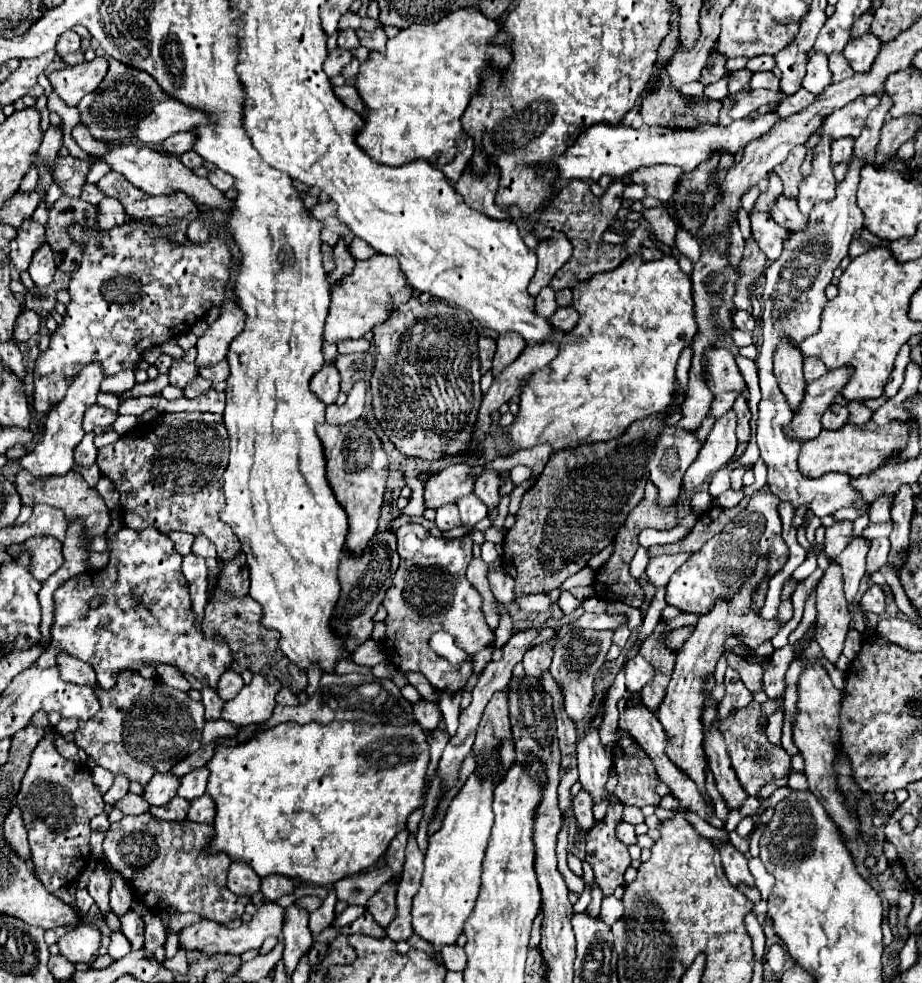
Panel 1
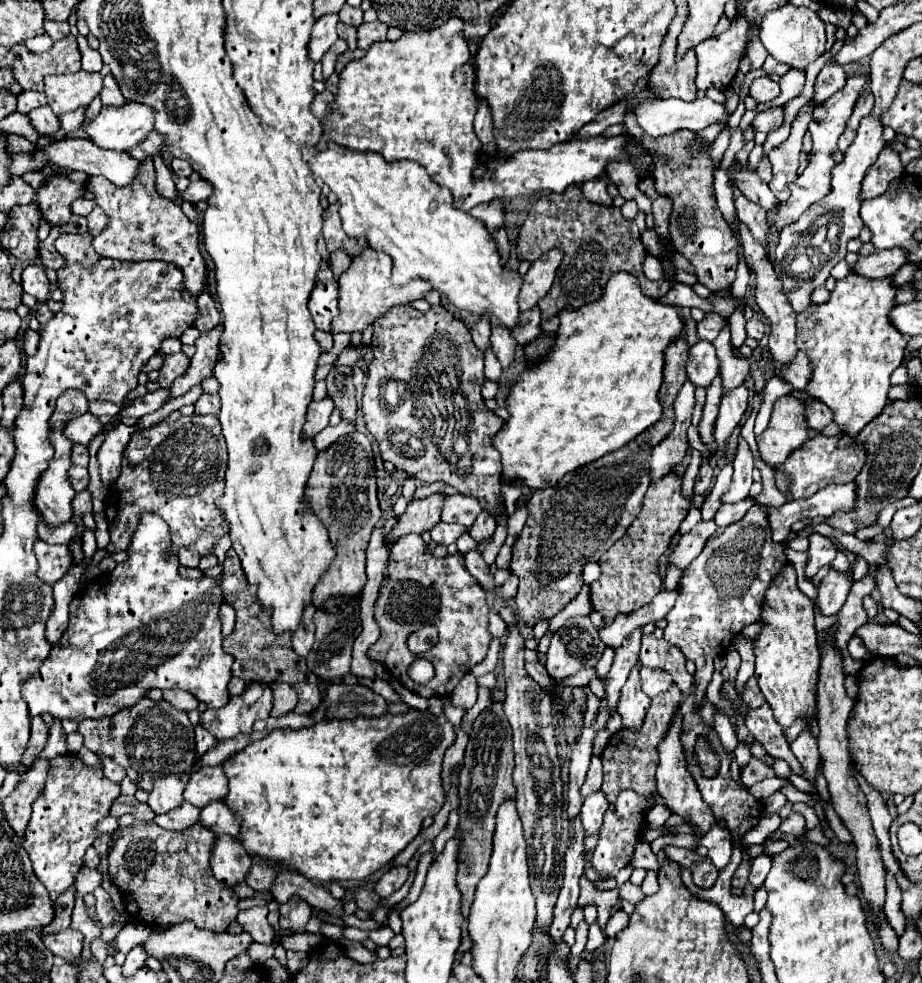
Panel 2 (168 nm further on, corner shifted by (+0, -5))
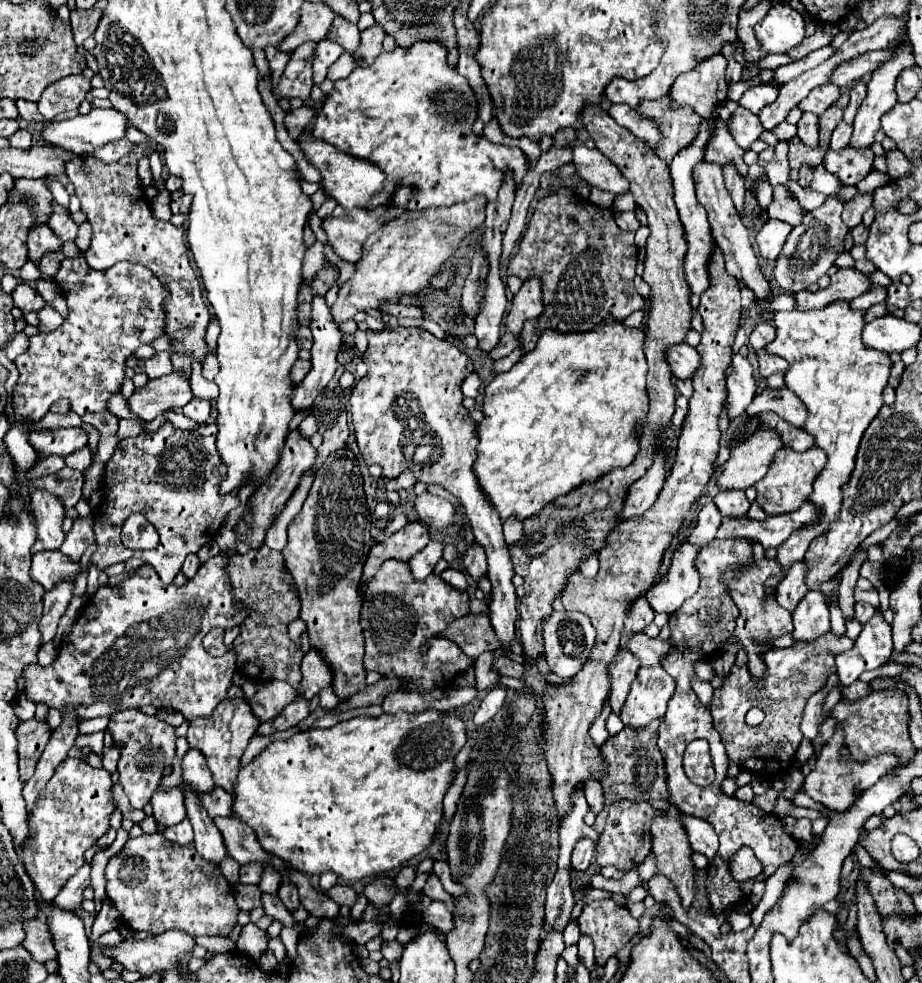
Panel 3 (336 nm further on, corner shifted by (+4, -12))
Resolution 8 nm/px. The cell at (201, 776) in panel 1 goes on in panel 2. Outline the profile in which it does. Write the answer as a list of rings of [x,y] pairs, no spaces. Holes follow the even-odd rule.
[[[217,765],[217,767],[201,767],[197,773],[191,775],[183,797],[191,805],[203,809],[205,803],[225,799],[227,791],[229,791],[227,777],[225,777],[221,765]]]

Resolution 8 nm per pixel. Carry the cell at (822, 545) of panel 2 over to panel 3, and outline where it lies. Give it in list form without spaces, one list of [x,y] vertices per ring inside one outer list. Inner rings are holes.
[[[805,560],[793,564],[787,574],[781,578],[781,582],[777,584],[777,602],[793,612],[797,602],[801,602],[801,598],[809,592],[809,588],[805,586]]]

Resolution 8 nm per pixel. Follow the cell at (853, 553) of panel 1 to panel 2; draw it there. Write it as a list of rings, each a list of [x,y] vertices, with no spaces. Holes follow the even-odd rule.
[[[829,569],[827,577],[817,585],[817,599],[815,607],[821,615],[837,615],[847,599],[847,593],[851,589],[851,579],[847,573],[837,573]]]

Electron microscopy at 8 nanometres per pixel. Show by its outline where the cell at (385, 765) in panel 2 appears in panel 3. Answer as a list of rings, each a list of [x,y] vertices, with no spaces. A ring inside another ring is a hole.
[[[437,710],[427,712],[397,712],[397,714],[383,714],[379,718],[369,716],[357,716],[345,722],[335,724],[333,728],[313,728],[307,732],[297,732],[287,740],[273,740],[265,746],[265,750],[255,756],[249,764],[239,768],[239,776],[233,788],[233,816],[241,818],[247,826],[251,826],[257,834],[257,840],[261,842],[265,852],[271,852],[279,858],[283,858],[291,868],[303,872],[303,874],[323,874],[323,872],[335,872],[345,882],[357,882],[363,878],[369,878],[373,874],[389,872],[409,858],[421,854],[433,840],[439,820],[443,816],[443,796],[453,780],[453,758],[457,752],[465,746],[465,724],[459,718],[453,718],[449,714],[439,714]]]

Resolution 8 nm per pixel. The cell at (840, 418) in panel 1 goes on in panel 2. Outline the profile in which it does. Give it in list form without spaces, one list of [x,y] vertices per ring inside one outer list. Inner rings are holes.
[[[803,399],[805,403],[805,419],[807,419],[807,425],[815,431],[821,431],[821,427],[829,425],[829,421],[833,421],[831,417],[831,411],[817,399]]]

